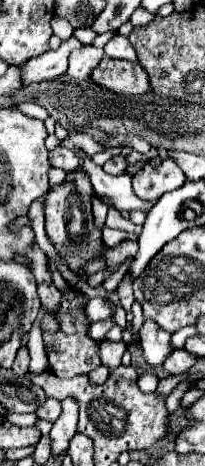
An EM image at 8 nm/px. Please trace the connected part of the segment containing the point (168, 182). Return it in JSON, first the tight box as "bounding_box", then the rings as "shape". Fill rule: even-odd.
{"bounding_box":[132,158,186,200],"shape":[[[172,158],[162,160],[158,166],[146,166],[132,178],[134,192],[142,200],[158,200],[164,192],[170,192],[168,188],[180,188],[186,182],[186,174],[180,170],[180,166]]]}

